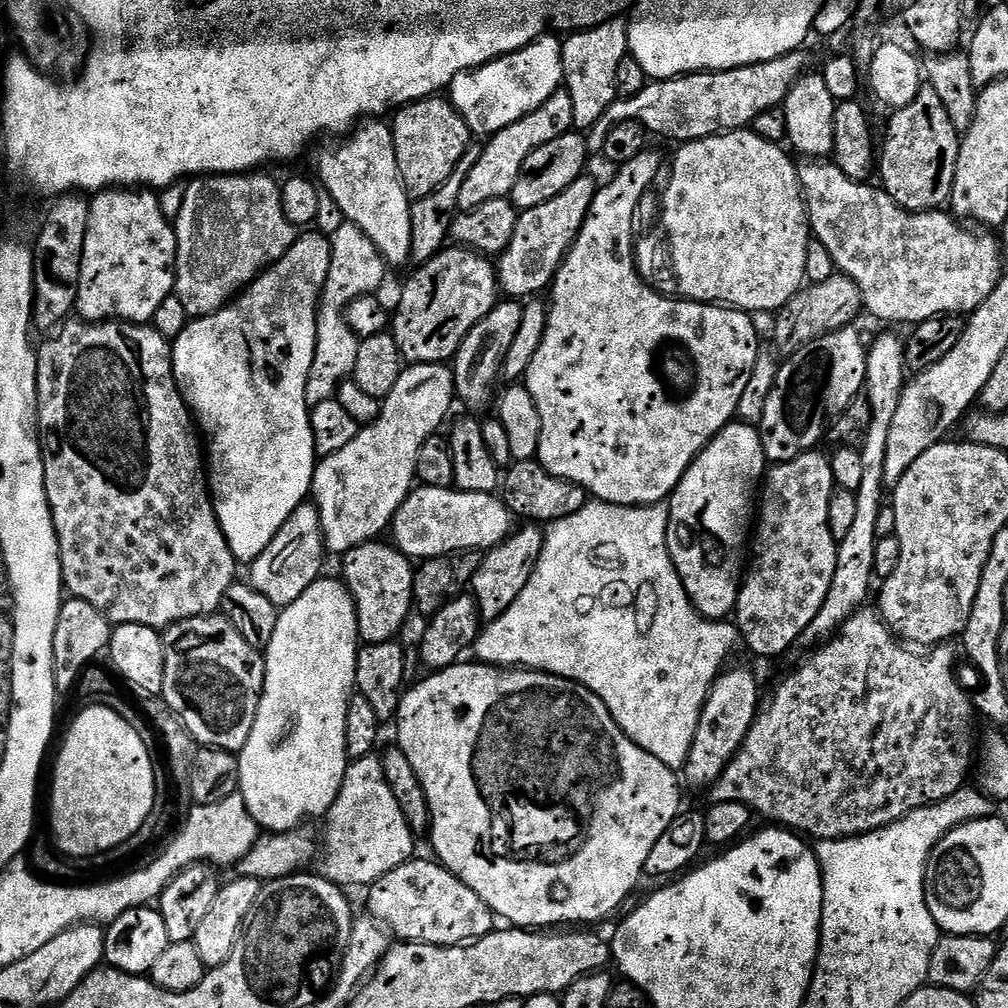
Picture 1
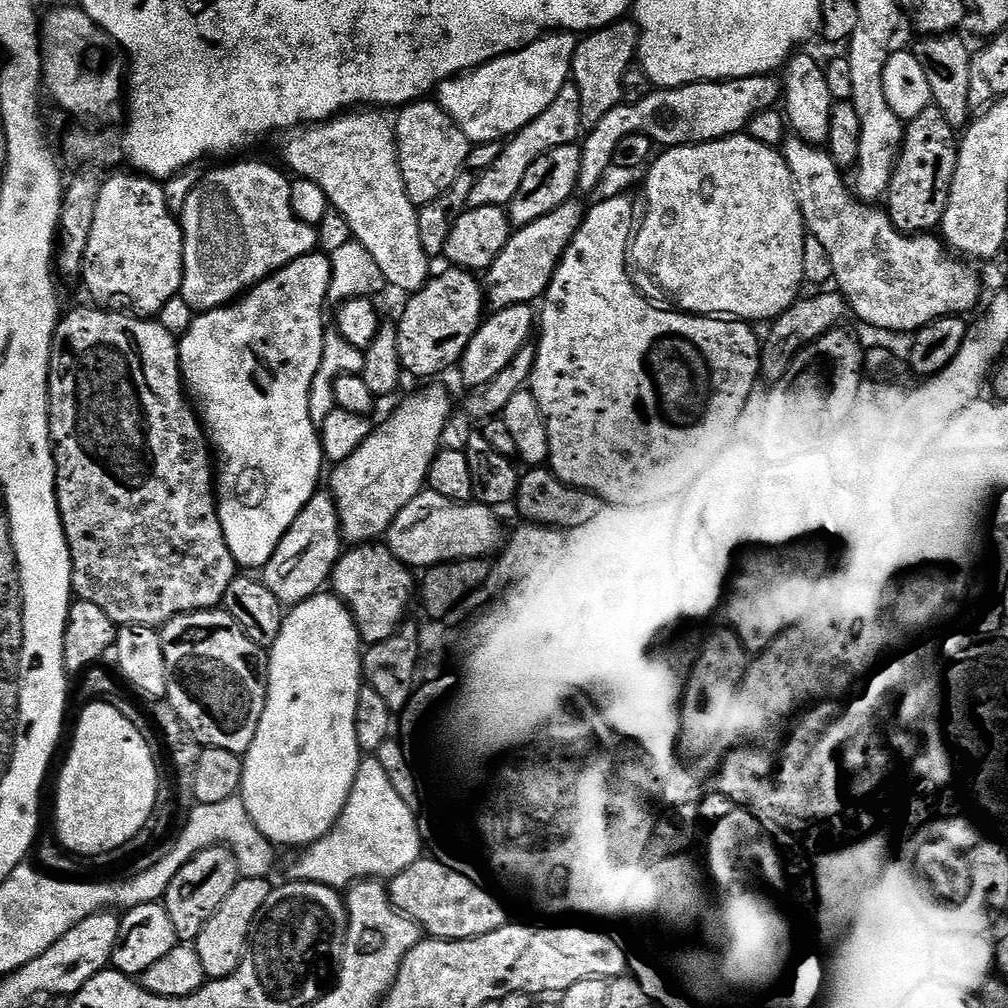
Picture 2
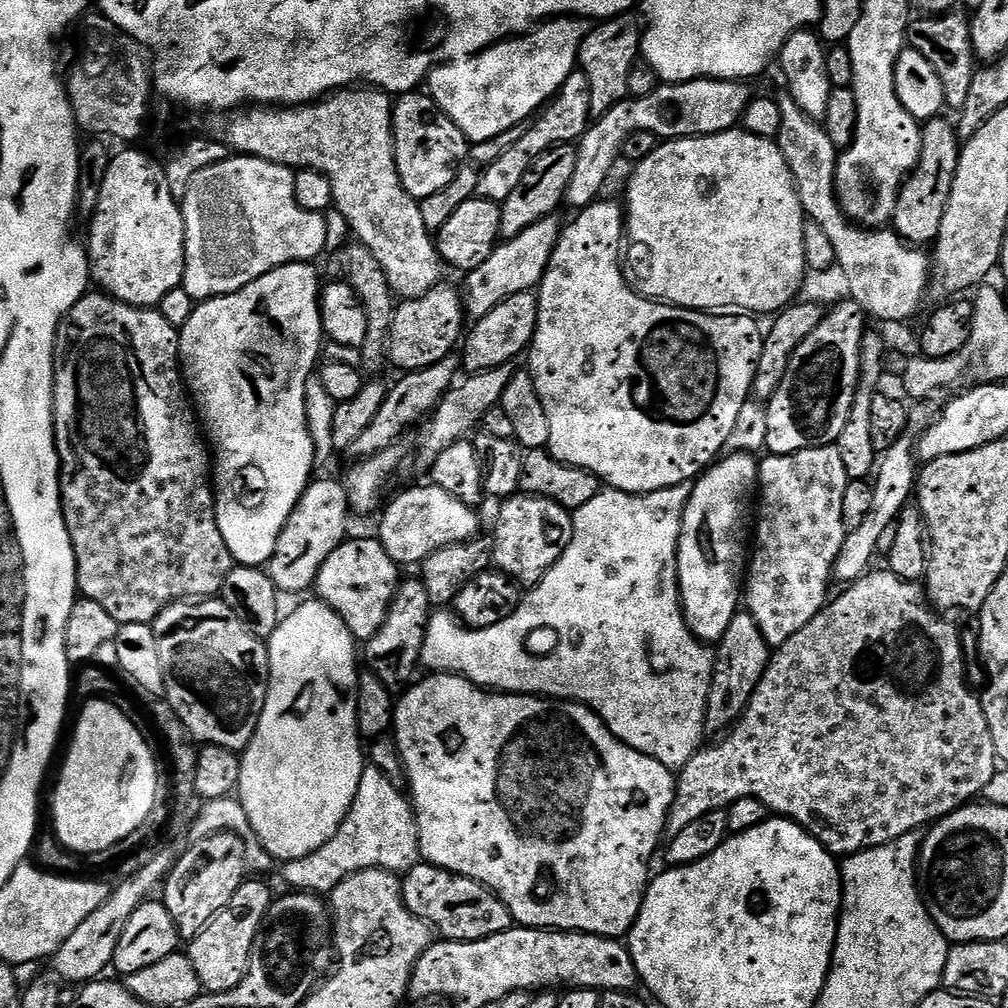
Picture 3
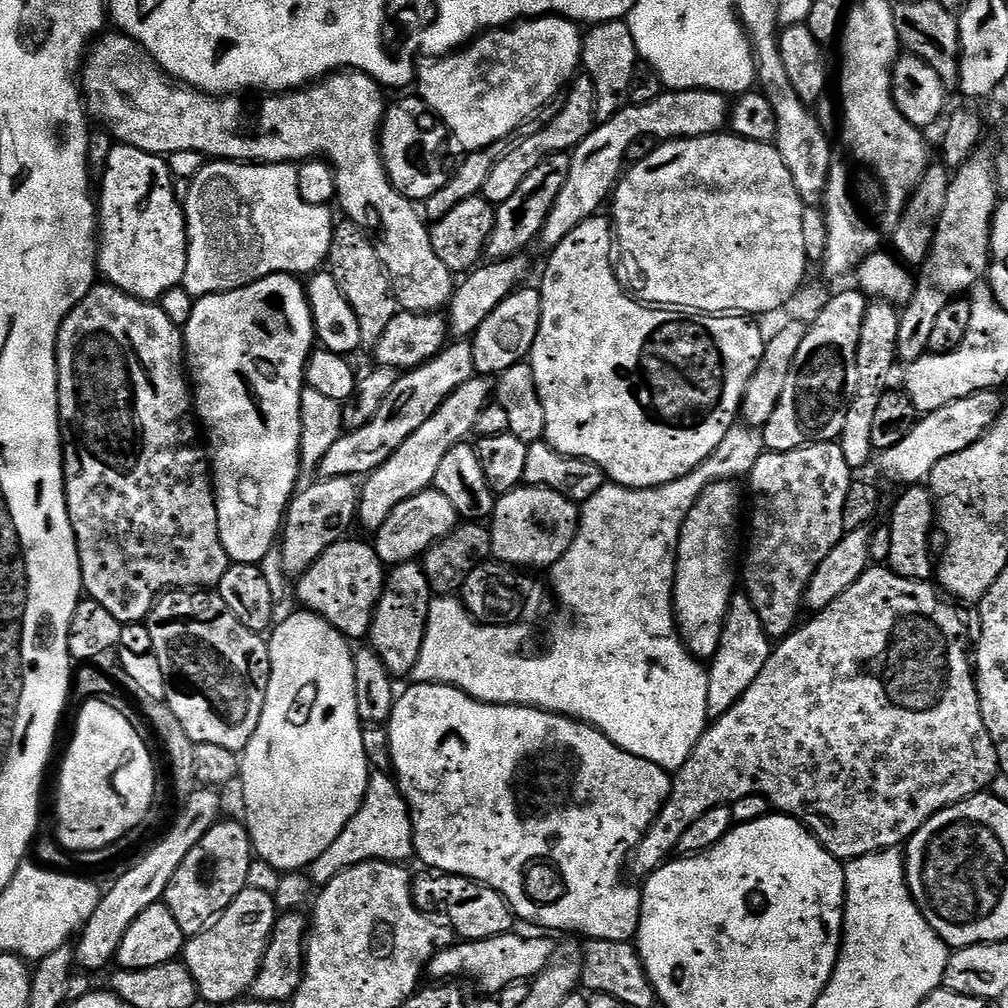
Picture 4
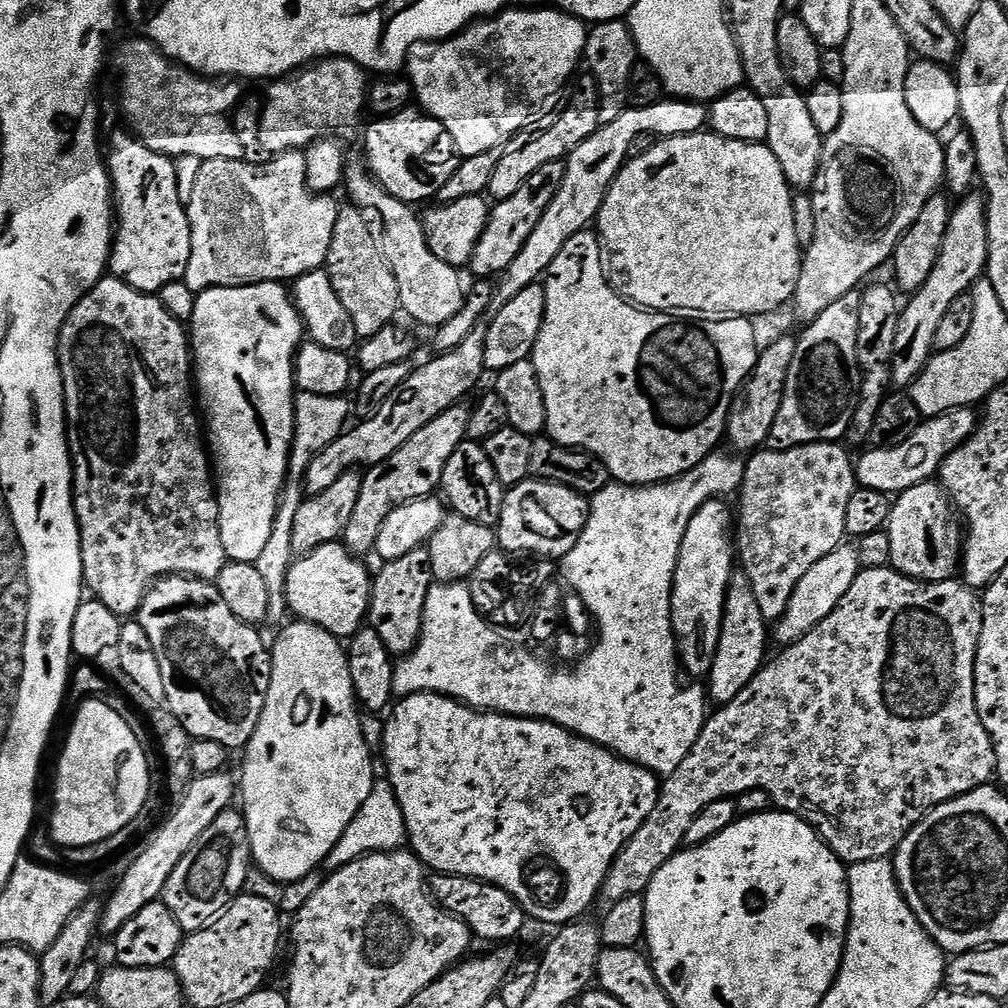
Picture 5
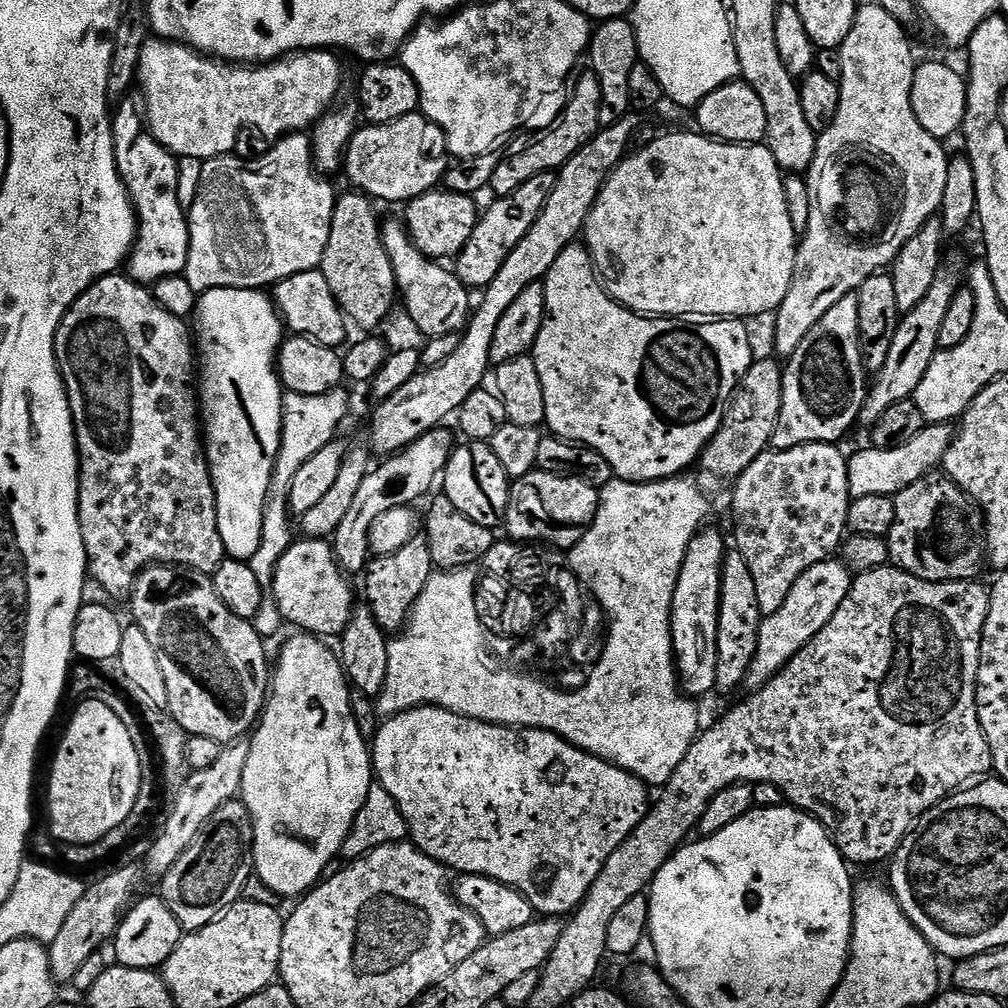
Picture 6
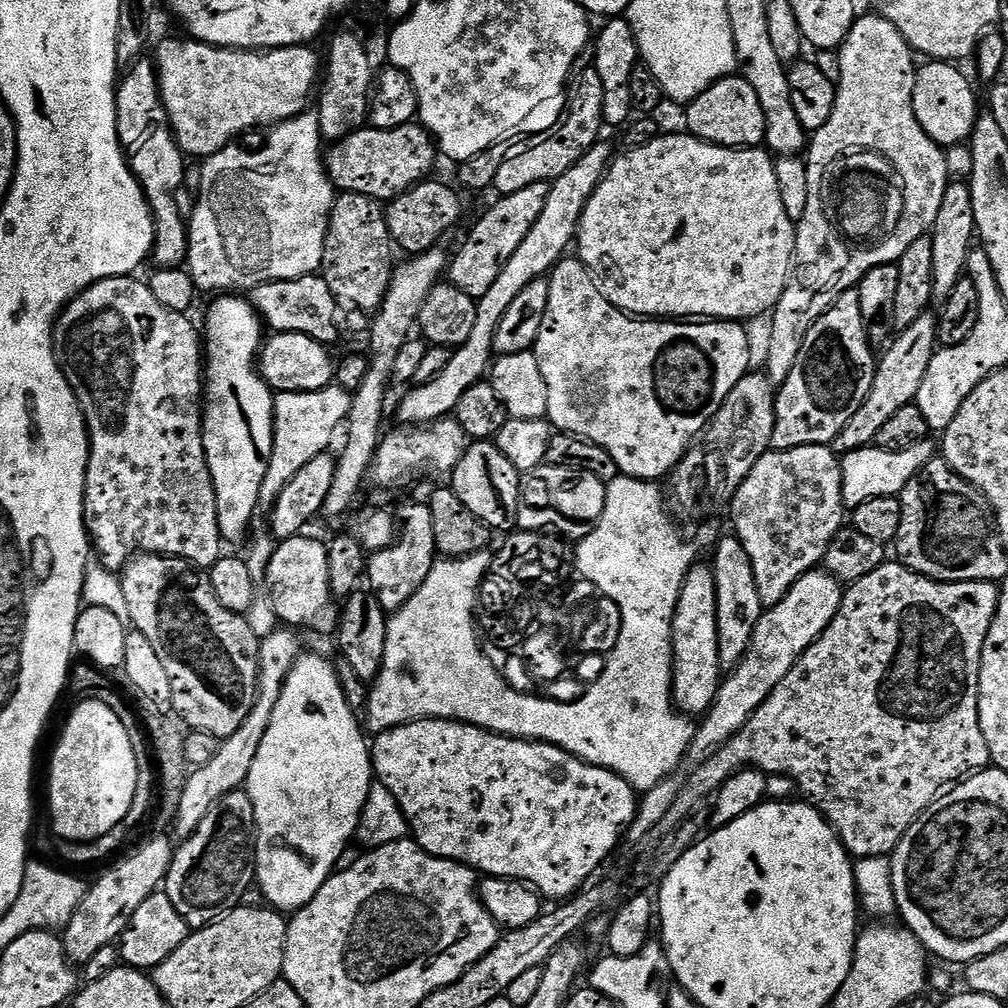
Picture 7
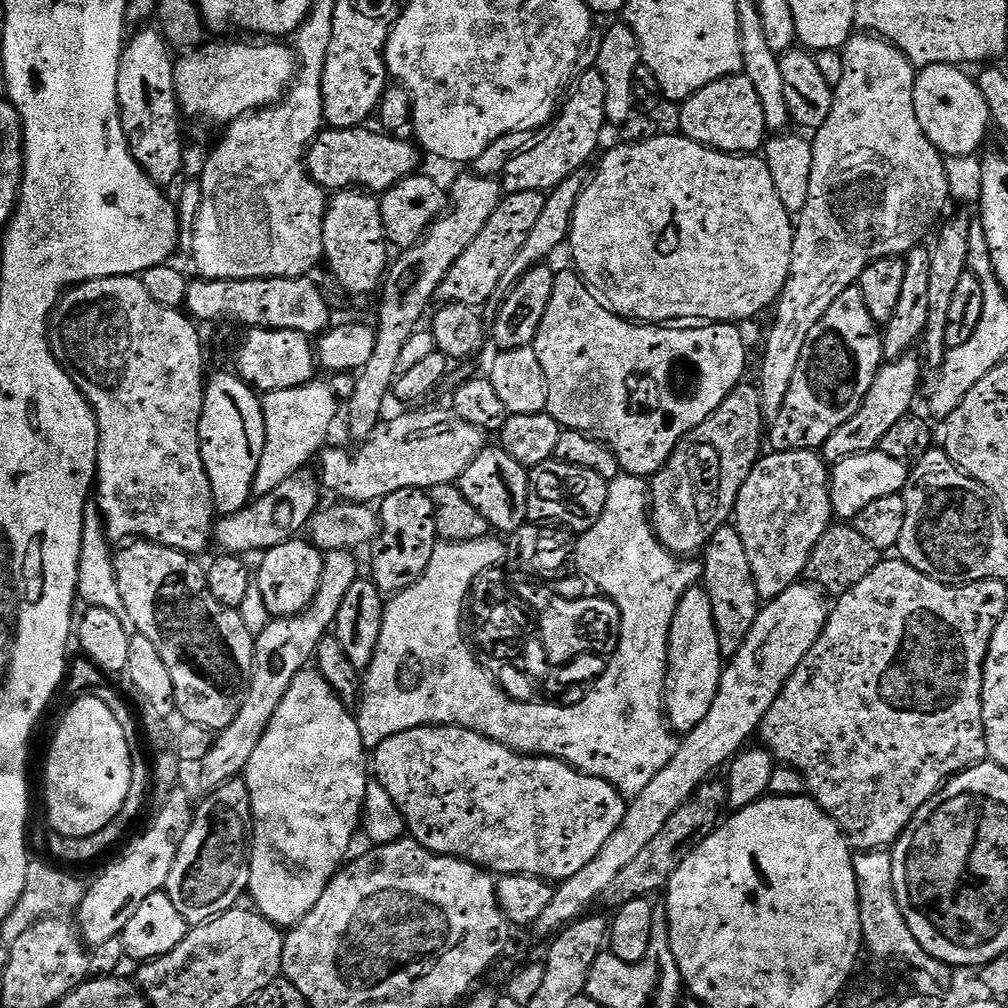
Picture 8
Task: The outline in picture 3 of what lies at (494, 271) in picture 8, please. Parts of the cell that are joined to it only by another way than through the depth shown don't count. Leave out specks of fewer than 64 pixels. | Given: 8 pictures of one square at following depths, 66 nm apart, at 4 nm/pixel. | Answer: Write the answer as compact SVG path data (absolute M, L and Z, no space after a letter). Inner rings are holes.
M562 144L558 148L550 148L536 160L527 165L523 178L518 186L508 188L508 197L500 204L500 234L501 237L511 238L522 234L534 222L553 215L559 204L565 203L564 195L570 186L570 178L574 178L576 165L576 148L572 144Z

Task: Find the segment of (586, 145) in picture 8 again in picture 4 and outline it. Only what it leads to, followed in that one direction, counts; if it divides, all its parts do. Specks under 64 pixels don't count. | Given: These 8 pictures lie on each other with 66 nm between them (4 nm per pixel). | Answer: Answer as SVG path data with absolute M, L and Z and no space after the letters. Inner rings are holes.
M586 74L577 75L571 81L567 92L568 97L565 98L560 113L541 132L526 137L521 144L513 143L507 154L494 166L490 172L490 178L486 178L486 186L482 193L489 204L498 206L502 202L506 202L506 198L510 198L510 194L514 194L514 190L518 190L518 186L522 186L522 178L526 178L526 174L530 174L530 170L534 170L534 166L538 166L538 162L559 152L571 153L572 149L577 148L592 132L597 123L594 82Z

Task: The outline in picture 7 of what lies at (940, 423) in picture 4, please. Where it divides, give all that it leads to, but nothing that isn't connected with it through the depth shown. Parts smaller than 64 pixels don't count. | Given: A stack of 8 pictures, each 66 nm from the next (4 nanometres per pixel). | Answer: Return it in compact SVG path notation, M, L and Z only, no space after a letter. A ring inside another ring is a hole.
M931 439L918 442L906 450L887 452L875 446L859 448L853 452L843 453L840 465L842 466L842 498L845 509L851 510L862 506L870 498L883 496L899 497L900 491L922 471L937 455L938 448L932 445Z

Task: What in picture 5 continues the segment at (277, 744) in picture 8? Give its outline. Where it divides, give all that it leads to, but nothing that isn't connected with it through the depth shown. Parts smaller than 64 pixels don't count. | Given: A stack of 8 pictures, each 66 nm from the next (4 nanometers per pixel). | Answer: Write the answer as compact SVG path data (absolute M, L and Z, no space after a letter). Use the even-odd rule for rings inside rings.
M296 620L295 622L288 622L279 629L280 637L276 640L276 645L271 645L270 651L272 654L272 677L270 678L270 690L266 694L266 706L262 710L262 718L258 722L258 726L254 730L254 734L247 742L246 751L244 756L244 777L241 775L238 780L238 788L242 793L242 800L244 796L244 805L242 805L242 811L246 818L246 826L248 827L248 833L250 834L250 846L252 847L252 859L255 867L261 868L266 875L272 880L277 880L280 884L292 884L295 880L304 880L312 871L317 867L318 869L323 865L324 859L330 854L330 850L334 850L334 846L338 846L338 838L342 838L342 834L346 834L346 826L350 826L350 822L354 818L354 814L358 814L358 810L362 806L362 802L366 802L366 798L370 798L370 790L374 787L378 779L378 773L372 769L372 756L370 753L370 746L362 738L362 730L360 729L360 717L361 713L358 711L358 705L356 703L356 695L354 694L354 686L350 682L350 666L348 665L348 654L345 645L341 643L335 636L331 636L326 630L322 630L316 624L308 624L304 620Z

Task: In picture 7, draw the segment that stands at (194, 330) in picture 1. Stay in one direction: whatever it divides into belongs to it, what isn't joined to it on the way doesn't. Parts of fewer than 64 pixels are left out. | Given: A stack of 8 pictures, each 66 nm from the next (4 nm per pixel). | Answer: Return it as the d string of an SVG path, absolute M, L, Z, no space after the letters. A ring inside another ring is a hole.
M224 294L208 308L208 317L202 324L202 352L206 357L206 367L202 376L206 383L202 392L202 415L204 418L204 449L210 478L214 482L218 502L218 526L221 537L236 544L248 532L252 515L257 515L260 507L262 478L266 478L266 466L270 466L270 454L274 442L274 418L272 405L274 393L258 371L258 357L262 347L262 317L247 299L239 300L239 295Z

